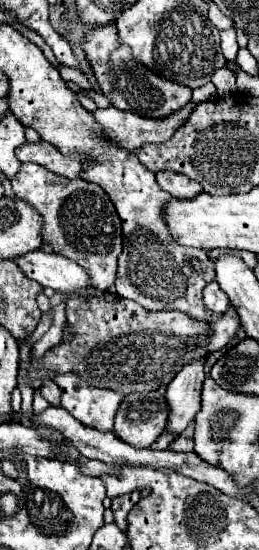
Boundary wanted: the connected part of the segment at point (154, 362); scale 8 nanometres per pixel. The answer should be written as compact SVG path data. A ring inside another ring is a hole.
M113 290L71 296L67 300L67 322L75 336L69 344L51 348L39 360L37 370L31 366L29 382L33 388L39 388L53 372L77 372L89 384L113 388L121 394L157 390L163 384L167 386L175 372L189 364L189 360L201 356L201 352L211 354L223 348L239 328L233 308L217 322L197 324L181 312L147 312L137 302L117 296Z

